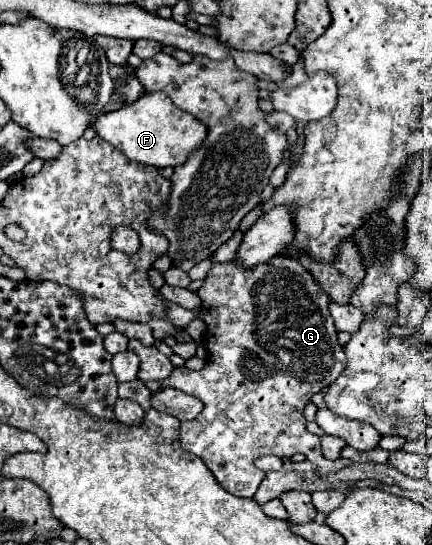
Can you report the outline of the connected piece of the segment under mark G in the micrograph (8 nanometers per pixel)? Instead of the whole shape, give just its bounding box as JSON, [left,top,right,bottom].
[145,254,353,498]

